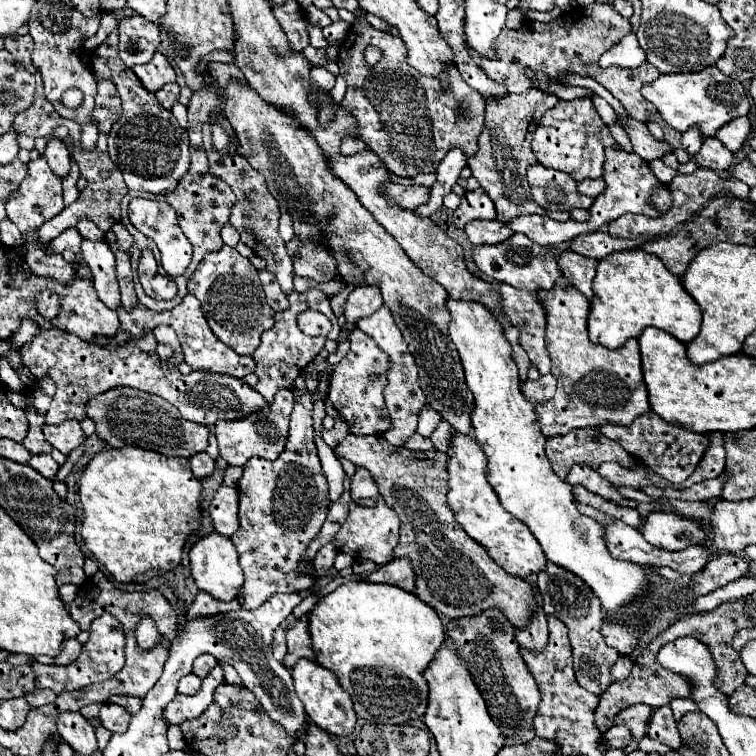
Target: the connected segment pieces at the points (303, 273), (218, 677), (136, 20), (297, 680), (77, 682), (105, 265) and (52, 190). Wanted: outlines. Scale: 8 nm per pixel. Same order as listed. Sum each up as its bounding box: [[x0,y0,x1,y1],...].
[[288,239,336,283],[164,665,224,725],[120,15,160,65],[292,659,356,735],[34,613,124,695],[82,241,120,309],[6,157,64,231]]

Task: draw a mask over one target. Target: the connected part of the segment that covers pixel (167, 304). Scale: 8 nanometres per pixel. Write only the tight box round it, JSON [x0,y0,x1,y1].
[136,165,232,311]

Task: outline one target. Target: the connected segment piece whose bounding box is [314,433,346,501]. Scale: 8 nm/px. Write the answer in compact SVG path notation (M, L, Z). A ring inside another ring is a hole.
M314 433L314 443L316 443L316 449L318 449L318 457L322 461L322 469L324 469L326 479L328 479L330 499L336 501L342 495L342 491L344 491L344 477L346 477L346 473L344 473L340 461L336 459L336 455L326 445L326 441L322 439L320 433Z

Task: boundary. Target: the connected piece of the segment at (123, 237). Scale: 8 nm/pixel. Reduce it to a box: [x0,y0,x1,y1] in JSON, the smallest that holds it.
[112,223,134,255]

